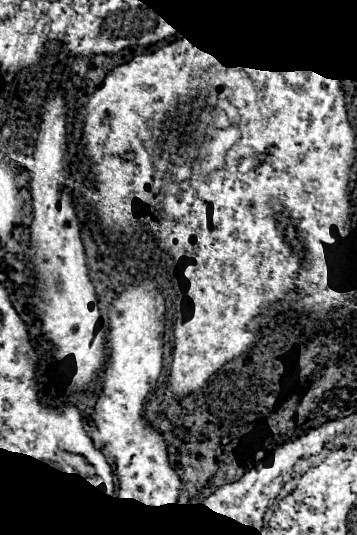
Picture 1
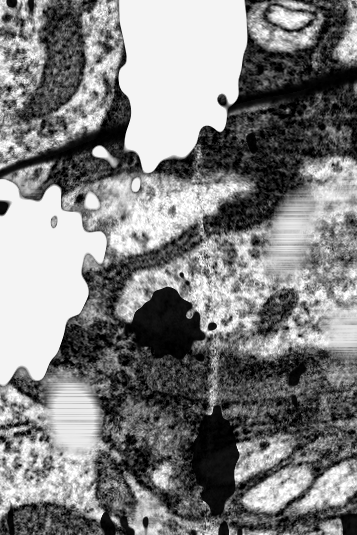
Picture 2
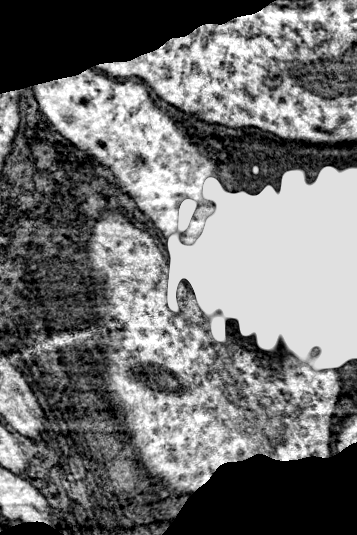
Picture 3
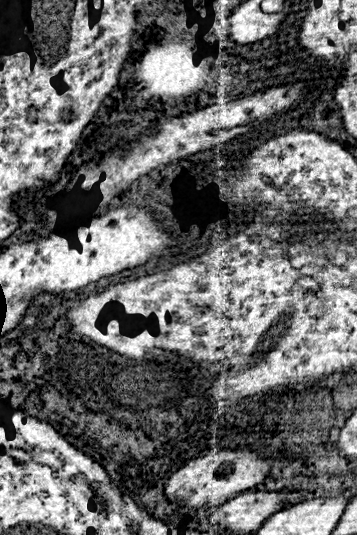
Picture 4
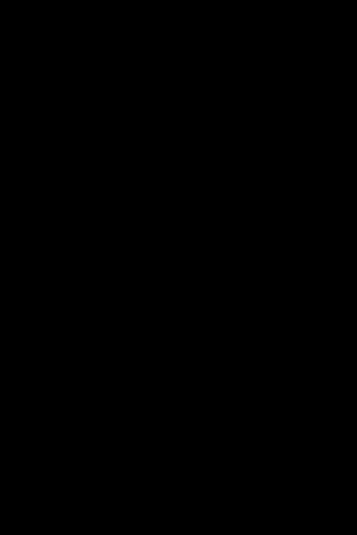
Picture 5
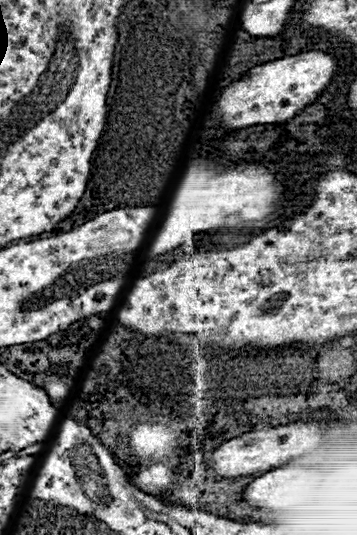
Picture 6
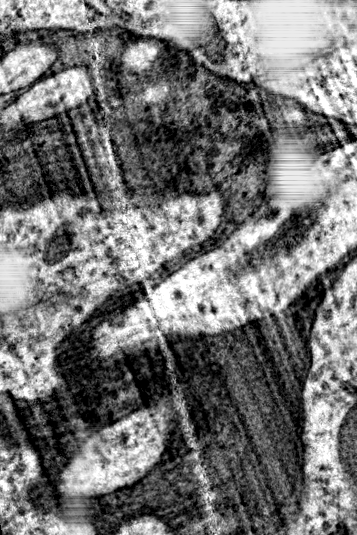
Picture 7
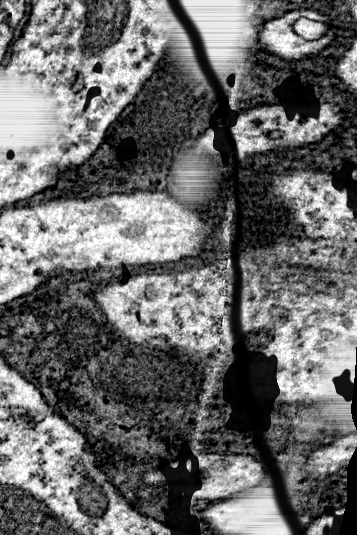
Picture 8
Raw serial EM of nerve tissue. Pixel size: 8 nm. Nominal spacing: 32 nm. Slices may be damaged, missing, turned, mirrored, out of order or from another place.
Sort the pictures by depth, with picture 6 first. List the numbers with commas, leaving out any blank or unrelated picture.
6, 7, 2, 3, 8, 4, 1

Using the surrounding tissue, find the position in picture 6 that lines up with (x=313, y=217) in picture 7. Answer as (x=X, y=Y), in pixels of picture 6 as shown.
(x=63, y=281)

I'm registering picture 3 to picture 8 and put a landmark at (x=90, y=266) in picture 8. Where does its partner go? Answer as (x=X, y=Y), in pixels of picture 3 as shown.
(x=130, y=187)

